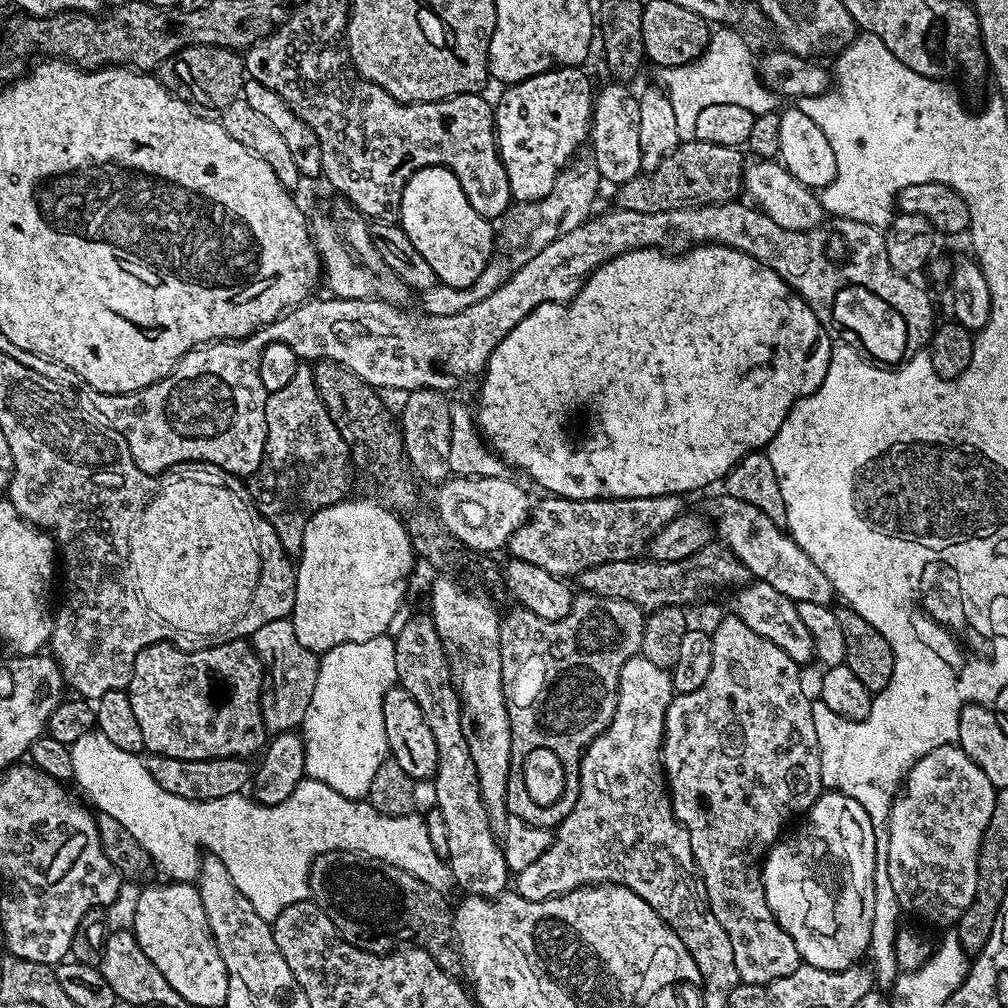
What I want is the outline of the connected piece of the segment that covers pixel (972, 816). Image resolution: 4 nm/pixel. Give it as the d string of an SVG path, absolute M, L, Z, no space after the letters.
M959 743L938 746L934 750L930 750L930 754L926 754L914 762L914 766L908 772L908 775L904 777L902 791L892 801L892 810L888 815L888 829L890 830L890 846L888 847L890 883L894 886L894 894L898 894L898 902L905 913L913 912L914 915L921 916L922 919L929 920L932 924L948 924L944 926L952 926L959 921L961 914L968 909L976 893L980 843L984 837L986 826L990 822L990 814L994 814L994 802L996 801L997 791L990 782L990 778L986 778L984 771L970 758L970 754L966 754L960 749Z

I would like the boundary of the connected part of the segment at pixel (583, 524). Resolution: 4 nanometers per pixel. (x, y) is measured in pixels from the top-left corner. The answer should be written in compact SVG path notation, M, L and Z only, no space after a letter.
M549 495L544 499L548 500L539 501L527 522L514 530L506 552L513 560L534 562L534 566L561 578L579 577L590 566L602 566L602 562L637 559L652 536L682 512L679 495L613 500L567 500Z

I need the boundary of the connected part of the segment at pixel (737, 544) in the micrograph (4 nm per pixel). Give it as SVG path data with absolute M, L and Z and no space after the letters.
M721 495L716 504L714 515L714 532L722 541L725 548L729 548L737 558L747 566L749 573L757 581L769 583L775 590L801 604L802 602L818 602L831 605L834 600L830 578L802 550L794 543L791 536L781 525L770 522L758 506L750 506L746 502L738 502L732 496Z

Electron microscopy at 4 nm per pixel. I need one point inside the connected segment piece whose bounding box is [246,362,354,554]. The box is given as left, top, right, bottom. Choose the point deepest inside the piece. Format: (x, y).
(305, 466)

